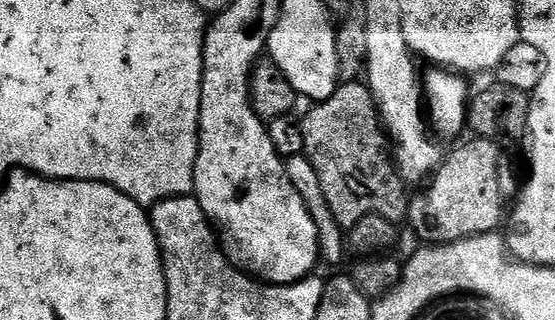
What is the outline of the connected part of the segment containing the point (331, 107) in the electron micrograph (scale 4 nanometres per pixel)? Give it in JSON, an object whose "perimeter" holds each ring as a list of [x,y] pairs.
{"perimeter":[[[359,80],[344,81],[333,92],[333,96],[310,108],[312,110],[301,118],[305,153],[313,168],[317,168],[321,190],[325,192],[325,200],[329,200],[329,208],[340,226],[355,228],[363,218],[371,215],[383,217],[394,224],[402,223],[411,206],[411,198],[407,194],[409,186],[403,181],[399,167],[395,164],[393,143],[384,127],[383,119],[379,117],[379,105],[371,95],[371,87]]]}

